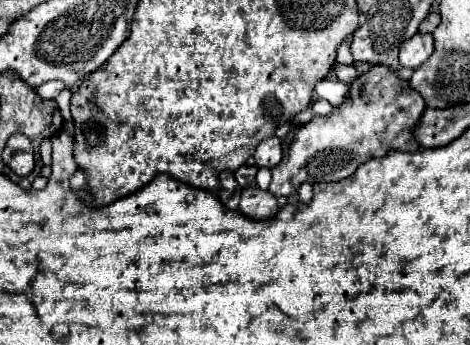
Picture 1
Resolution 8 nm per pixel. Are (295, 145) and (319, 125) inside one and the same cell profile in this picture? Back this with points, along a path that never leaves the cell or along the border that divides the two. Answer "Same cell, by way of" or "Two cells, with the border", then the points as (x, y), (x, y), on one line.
Same cell, by way of (304, 136)

